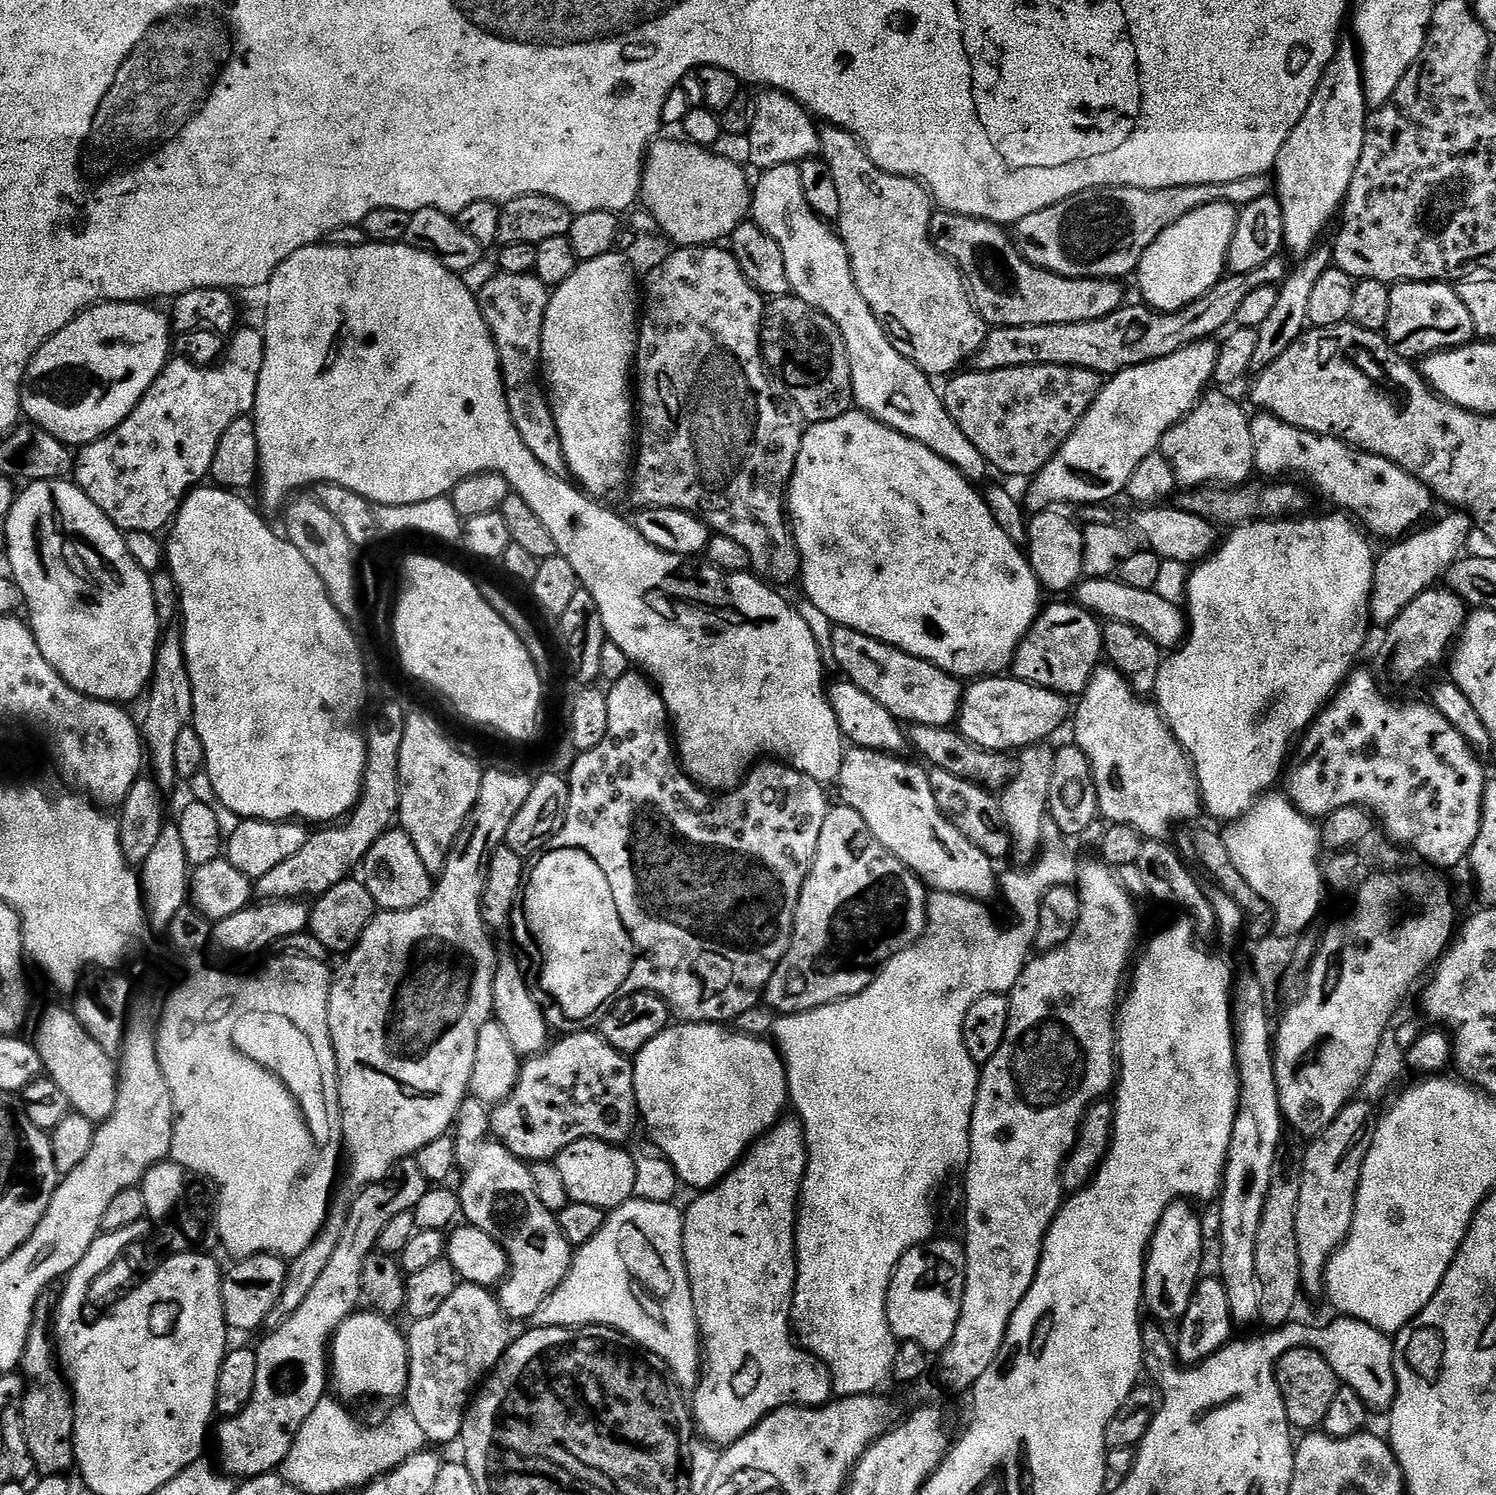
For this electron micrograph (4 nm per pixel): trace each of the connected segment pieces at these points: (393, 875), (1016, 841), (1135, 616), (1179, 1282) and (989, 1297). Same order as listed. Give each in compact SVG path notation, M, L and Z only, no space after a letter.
M402 830L386 831L380 835L378 842L374 842L374 846L370 846L362 861L362 879L377 909L386 912L414 910L422 906L422 902L430 898L434 887L433 873L426 870L422 858L418 858L414 842L410 842Z
M1041 742L1019 749L1017 756L1020 757L1015 757L1012 778L998 796L998 816L1010 837L1010 856L1020 866L1031 865L1041 855L1046 839L1044 826L1049 819L1050 778L1054 774L1056 757L1053 745L1050 745Z
M1088 578L1076 584L1075 594L1075 603L1093 616L1104 622L1117 620L1134 626L1134 630L1149 636L1162 650L1175 649L1186 635L1185 613L1154 590L1134 590L1134 586L1126 586L1118 578Z
M1176 1200L1162 1214L1148 1246L1144 1262L1143 1307L1161 1325L1175 1325L1186 1314L1190 1298L1194 1294L1200 1273L1200 1251L1204 1248L1204 1228L1200 1216L1187 1200Z
M1099 858L1088 860L1081 866L1080 877L1076 881L1074 880L1074 887L1080 893L1080 917L1076 923L1076 929L1072 931L1065 944L1059 944L1057 948L1051 948L1049 952L1033 955L1024 965L1018 982L1008 996L1010 1022L1006 1026L1006 1038L1002 1038L1002 1046L998 1046L998 1054L994 1054L994 1058L990 1058L990 1062L983 1065L980 1074L980 1085L974 1102L974 1114L970 1126L970 1154L968 1155L968 1163L962 1172L964 1175L965 1232L962 1247L966 1258L966 1290L962 1298L962 1310L958 1318L958 1326L954 1330L954 1338L938 1356L941 1364L940 1380L946 1387L953 1388L956 1392L965 1391L964 1393L967 1393L975 1388L978 1378L982 1378L982 1374L986 1374L986 1370L990 1366L990 1362L994 1362L1004 1341L1004 1334L1008 1329L1010 1318L1022 1302L1024 1295L1030 1290L1036 1277L1036 1271L1040 1265L1040 1251L1044 1248L1044 1235L1048 1233L1048 1227L1052 1225L1053 1218L1060 1211L1064 1162L1076 1145L1076 1134L1080 1131L1080 1122L1084 1118L1084 1113L1093 1104L1103 1101L1107 1097L1104 1095L1107 1092L1109 1095L1113 1091L1114 1081L1118 1075L1114 1021L1117 1007L1122 999L1122 989L1126 984L1126 973L1134 960L1134 949L1137 947L1136 939L1140 936L1140 912L1136 909L1131 894L1124 889L1123 882L1112 872L1115 871Z

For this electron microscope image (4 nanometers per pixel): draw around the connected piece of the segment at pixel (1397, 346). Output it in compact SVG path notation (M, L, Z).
M1438 280L1404 282L1391 285L1391 290L1390 316L1386 318L1383 335L1392 345L1392 349L1405 360L1416 362L1421 358L1430 357L1436 352L1449 352L1452 348L1461 348L1463 344L1473 343L1476 336L1474 318L1470 318L1470 310L1466 310L1462 298L1458 298L1455 287L1451 283Z

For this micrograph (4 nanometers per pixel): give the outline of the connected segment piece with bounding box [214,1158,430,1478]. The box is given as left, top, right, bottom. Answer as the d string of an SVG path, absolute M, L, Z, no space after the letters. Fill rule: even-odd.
M409 1158L402 1160L395 1164L391 1170L386 1174L386 1178L382 1178L378 1182L368 1184L364 1188L359 1189L355 1194L356 1197L350 1200L348 1204L348 1221L342 1230L342 1238L338 1241L338 1246L334 1249L334 1254L330 1257L330 1266L326 1266L326 1270L322 1270L322 1275L318 1278L311 1289L310 1294L306 1297L306 1302L302 1302L302 1306L298 1306L298 1310L294 1310L294 1314L290 1314L290 1318L286 1318L286 1322L282 1322L278 1327L271 1329L267 1334L268 1337L261 1342L260 1348L255 1349L256 1357L258 1358L258 1374L254 1378L254 1394L250 1398L250 1402L245 1408L236 1416L230 1416L221 1419L214 1428L214 1440L216 1436L216 1448L220 1451L220 1460L218 1464L223 1471L227 1472L233 1478L251 1478L253 1476L266 1476L275 1473L277 1469L284 1463L284 1459L290 1454L290 1446L294 1446L294 1438L298 1434L298 1430L302 1430L302 1422L306 1422L306 1418L310 1418L310 1410L314 1410L314 1406L318 1406L318 1402L325 1399L326 1393L330 1388L330 1345L332 1343L332 1335L338 1330L338 1326L342 1326L342 1322L346 1322L346 1318L351 1316L353 1312L361 1307L362 1297L360 1291L362 1290L362 1266L366 1266L366 1258L377 1251L376 1243L378 1238L382 1238L382 1230L386 1230L386 1225L390 1223L393 1218L398 1218L398 1214L406 1214L418 1206L418 1202L422 1199L422 1194L428 1192L430 1185L422 1174L422 1170L418 1170L415 1159Z

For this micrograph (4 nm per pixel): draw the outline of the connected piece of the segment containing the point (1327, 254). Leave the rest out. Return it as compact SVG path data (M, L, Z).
M1317 246L1313 248L1312 253L1303 257L1297 263L1300 265L1293 272L1291 269L1279 285L1278 302L1272 307L1270 315L1266 317L1266 322L1262 322L1262 326L1256 329L1258 346L1254 350L1253 373L1258 374L1262 370L1266 370L1266 366L1278 362L1278 358L1282 358L1282 354L1286 354L1286 350L1290 350L1290 346L1294 346L1297 338L1309 327L1308 307L1310 306L1310 293L1314 290L1316 283L1318 283L1318 278L1322 278L1322 274L1326 274L1326 270L1333 267L1334 264L1332 248L1324 247Z

